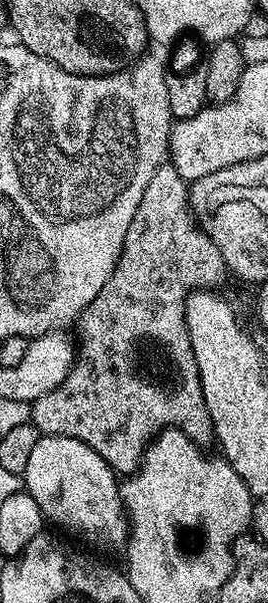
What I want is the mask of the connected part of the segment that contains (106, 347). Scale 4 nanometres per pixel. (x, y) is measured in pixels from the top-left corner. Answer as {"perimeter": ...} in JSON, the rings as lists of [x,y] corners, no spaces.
{"perimeter":[[[171,163],[159,166],[155,175],[151,175],[151,183],[147,183],[147,191],[143,191],[143,199],[139,199],[139,207],[135,207],[131,227],[127,229],[125,246],[119,255],[115,271],[111,271],[111,279],[103,283],[103,291],[99,291],[99,295],[91,299],[91,303],[76,322],[75,330],[77,329],[78,335],[81,336],[81,345],[79,341],[79,352],[76,354],[73,370],[67,375],[67,379],[63,379],[63,383],[59,383],[59,387],[55,387],[55,391],[47,391],[47,395],[43,395],[31,405],[31,424],[39,432],[47,437],[70,437],[87,443],[87,447],[96,451],[118,475],[128,475],[137,471],[141,465],[141,457],[145,454],[145,448],[163,429],[181,429],[193,442],[202,447],[209,447],[209,444],[212,446],[215,441],[211,415],[203,399],[203,387],[199,379],[199,367],[195,363],[195,351],[191,349],[191,339],[185,322],[185,304],[189,302],[189,295],[194,291],[213,291],[221,287],[217,285],[224,283],[227,270],[219,247],[211,243],[205,230],[197,224],[193,209],[189,206],[189,186],[190,182],[185,181],[183,175],[179,175],[179,171]]]}

